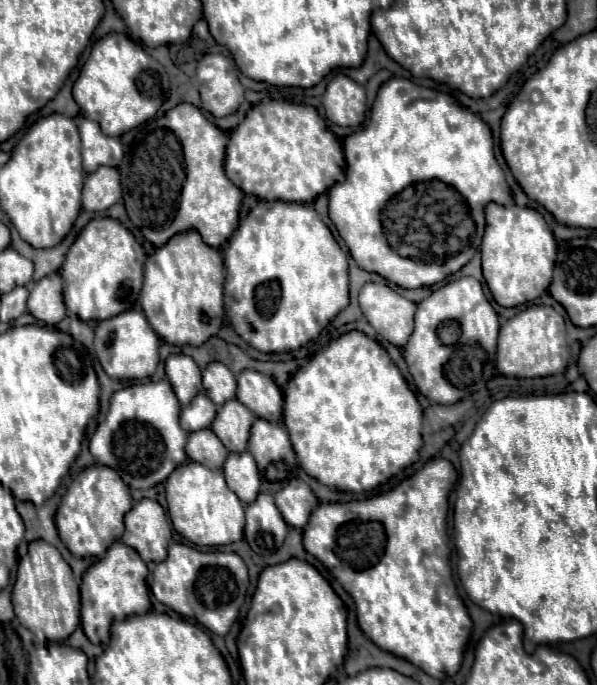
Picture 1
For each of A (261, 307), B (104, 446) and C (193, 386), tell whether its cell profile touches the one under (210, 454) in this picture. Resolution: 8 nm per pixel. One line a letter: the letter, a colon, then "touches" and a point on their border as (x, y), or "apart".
A: apart
B: touches (185, 446)
C: apart

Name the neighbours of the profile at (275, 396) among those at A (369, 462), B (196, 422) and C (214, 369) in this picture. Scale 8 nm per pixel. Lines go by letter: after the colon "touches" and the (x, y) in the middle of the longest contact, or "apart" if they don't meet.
A: touches (282, 406)
B: apart
C: touches (236, 388)

